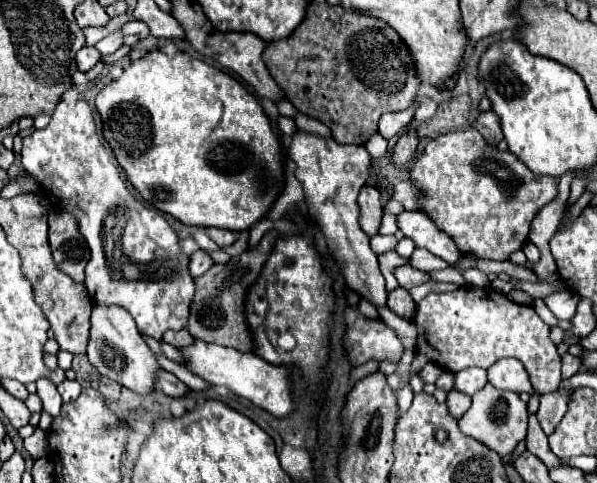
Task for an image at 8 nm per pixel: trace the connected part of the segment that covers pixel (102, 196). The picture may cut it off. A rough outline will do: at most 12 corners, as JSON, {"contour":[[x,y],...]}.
{"contour":[[59,102],[21,164],[77,218],[85,286],[161,340],[195,282],[135,200],[89,104]]}

